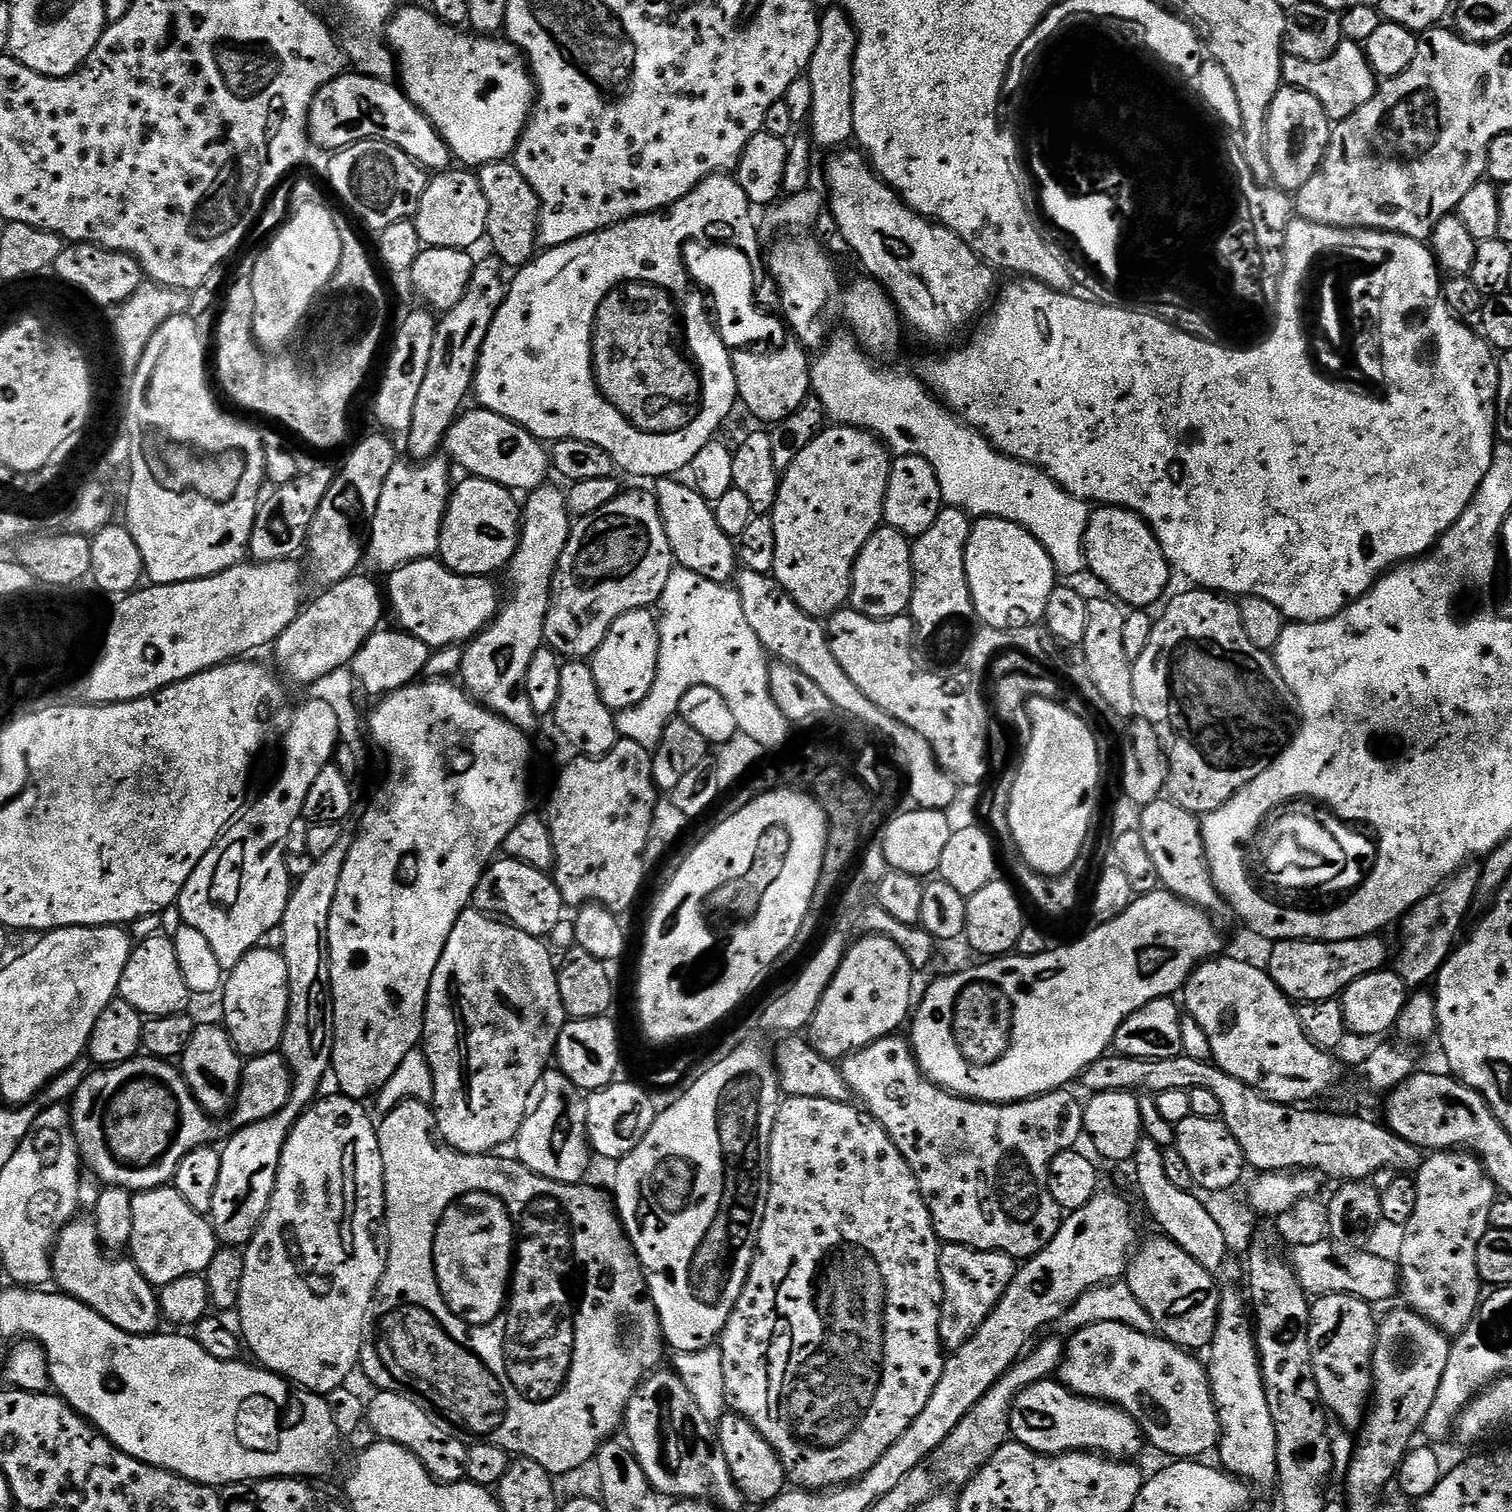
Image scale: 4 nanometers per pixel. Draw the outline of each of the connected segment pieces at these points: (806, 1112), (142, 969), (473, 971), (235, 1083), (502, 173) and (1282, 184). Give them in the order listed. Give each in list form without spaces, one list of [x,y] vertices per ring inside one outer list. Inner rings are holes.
[[[788,1096],[781,1103],[774,1122],[774,1130],[770,1134],[768,1197],[766,1198],[766,1214],[762,1218],[762,1226],[758,1230],[758,1238],[756,1239],[756,1253],[752,1259],[752,1265],[748,1271],[742,1294],[726,1322],[723,1334],[720,1335],[718,1347],[722,1356],[723,1373],[725,1374],[725,1402],[727,1407],[735,1415],[750,1421],[754,1426],[754,1430],[758,1430],[758,1434],[762,1434],[762,1438],[766,1438],[766,1442],[770,1442],[770,1446],[776,1451],[778,1458],[782,1462],[785,1477],[791,1483],[793,1480],[796,1483],[793,1485],[797,1489],[831,1490],[859,1481],[876,1465],[878,1458],[882,1458],[882,1454],[886,1454],[886,1450],[890,1450],[890,1446],[894,1446],[894,1442],[898,1442],[898,1438],[902,1438],[902,1434],[906,1434],[906,1430],[914,1422],[914,1418],[918,1418],[918,1414],[922,1414],[922,1410],[926,1410],[926,1402],[930,1402],[930,1394],[934,1394],[934,1386],[938,1386],[938,1378],[942,1378],[944,1373],[946,1359],[945,1349],[940,1342],[940,1308],[944,1304],[944,1287],[940,1277],[941,1247],[942,1241],[936,1237],[936,1231],[932,1225],[932,1215],[922,1198],[914,1170],[910,1170],[910,1166],[906,1162],[906,1158],[902,1158],[898,1146],[894,1146],[890,1134],[886,1134],[886,1130],[867,1110],[852,1102],[843,1104],[842,1102],[830,1102],[829,1100],[819,1100],[818,1098],[802,1098],[801,1096]]]
[[[157,934],[154,936],[148,936],[145,940],[139,941],[139,943],[133,947],[130,958],[126,962],[126,970],[122,970],[122,982],[120,983],[120,990],[118,993],[119,999],[130,1002],[130,1006],[134,1006],[134,1010],[138,1010],[141,1016],[145,1018],[151,1018],[154,1016],[178,1016],[187,1013],[189,1011],[188,1003],[193,1003],[194,1000],[191,990],[186,986],[186,978],[182,978],[182,969],[178,967],[178,950],[174,950],[172,936],[168,934],[166,934],[166,936],[164,935],[165,934]]]
[[[469,906],[460,915],[458,922],[454,922],[454,930],[450,930],[450,938],[446,938],[442,958],[438,958],[438,966],[434,966],[434,978],[430,978],[428,1005],[424,1007],[422,1049],[433,1074],[433,1098],[430,1107],[436,1113],[436,1132],[443,1143],[449,1148],[456,1149],[457,1152],[482,1154],[511,1145],[516,1135],[520,1133],[522,1122],[530,1111],[530,1101],[538,1085],[543,1081],[544,1073],[549,1071],[560,1031],[564,1029],[566,1023],[566,1013],[562,1006],[562,994],[558,990],[558,978],[556,977],[558,964],[557,961],[552,961],[552,952],[544,944],[547,943],[541,937],[526,934],[510,923],[501,922],[499,919],[479,912],[474,906]]]
[[[197,1023],[184,1055],[179,1057],[178,1067],[204,1111],[213,1118],[220,1118],[223,1112],[233,1111],[236,1096],[240,1093],[240,1075],[244,1073],[245,1061],[229,1038],[227,1028],[216,1024]]]
[[[495,160],[479,169],[482,194],[486,196],[488,207],[487,243],[492,243],[494,256],[501,265],[519,270],[533,259],[538,252],[538,225],[540,222],[540,203],[526,178],[508,160]]]
[[[1282,86],[1276,92],[1274,102],[1270,102],[1270,114],[1266,118],[1266,158],[1270,162],[1272,184],[1287,194],[1294,194],[1320,169],[1328,143],[1332,137],[1333,121],[1329,120],[1326,110],[1314,98],[1314,94],[1306,94],[1306,90],[1298,90]]]

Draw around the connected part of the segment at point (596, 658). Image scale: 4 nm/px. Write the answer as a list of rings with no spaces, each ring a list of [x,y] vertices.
[[[647,608],[622,614],[614,626],[602,638],[602,646],[590,657],[594,682],[598,686],[600,700],[613,713],[636,706],[650,694],[654,678],[658,674],[658,650],[660,649],[660,626],[657,617]]]

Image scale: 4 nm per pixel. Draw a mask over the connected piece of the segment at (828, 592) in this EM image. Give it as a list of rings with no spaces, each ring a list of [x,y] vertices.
[[[828,426],[816,435],[814,442],[810,442],[810,446],[806,446],[806,450],[802,450],[802,454],[798,454],[798,458],[794,458],[792,465],[782,473],[778,498],[774,502],[770,513],[774,522],[774,538],[776,539],[774,542],[774,566],[771,575],[776,577],[776,581],[786,590],[786,594],[790,594],[790,598],[794,598],[794,602],[806,615],[827,618],[849,603],[852,595],[852,568],[856,564],[858,554],[862,550],[862,546],[866,546],[868,539],[882,527],[886,486],[888,485],[891,469],[892,460],[890,459],[889,449],[873,433],[865,432],[862,428]]]

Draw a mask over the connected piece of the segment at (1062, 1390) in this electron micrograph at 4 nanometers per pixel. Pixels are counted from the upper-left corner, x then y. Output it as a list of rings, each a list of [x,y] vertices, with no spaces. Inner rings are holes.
[[[1052,1378],[1039,1380],[1016,1396],[1011,1435],[1015,1443],[1025,1444],[1045,1456],[1058,1456],[1062,1452],[1095,1452],[1128,1462],[1146,1448],[1144,1434],[1130,1414],[1113,1404],[1080,1396]]]

